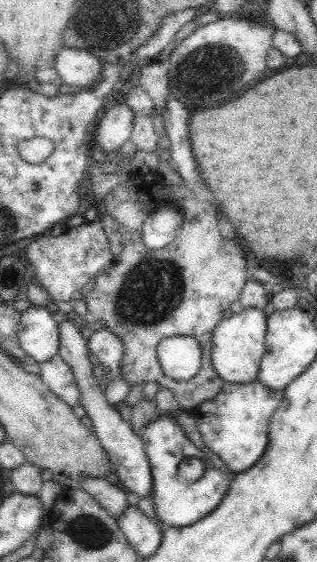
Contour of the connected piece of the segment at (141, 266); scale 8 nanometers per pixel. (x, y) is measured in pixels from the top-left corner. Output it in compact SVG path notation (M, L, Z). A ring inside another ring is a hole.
M129 171L129 180L112 189L103 199L102 209L118 221L119 231L124 248L117 260L102 270L96 277L94 288L87 294L85 303L90 311L88 321L99 321L110 332L116 334L122 344L124 353L120 359L120 374L130 388L146 382L157 382L160 388L172 390L176 396L178 407L191 411L206 400L213 400L224 387L224 381L214 369L211 362L211 347L214 328L224 317L224 311L239 299L240 292L248 280L244 267L244 249L238 239L224 239L218 229L218 215L210 201L198 201L183 184L171 185L164 191L165 181L158 173L152 171ZM176 204L182 212L182 227L175 239L164 248L148 249L143 243L143 223L149 213L158 206ZM192 336L198 340L201 347L201 365L194 377L189 380L173 380L162 374L157 358L158 344L167 337Z

